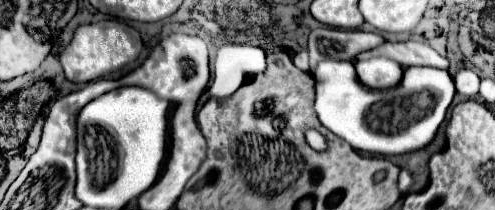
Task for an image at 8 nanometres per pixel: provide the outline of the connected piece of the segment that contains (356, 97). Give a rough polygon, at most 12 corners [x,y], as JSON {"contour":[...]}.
{"contour":[[350,61],[313,70],[319,122],[369,154],[433,142],[447,70],[405,68],[369,90]]}

